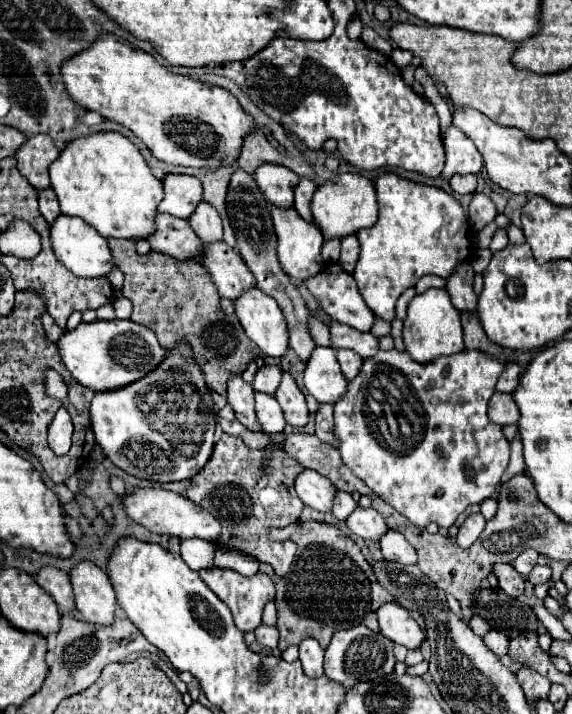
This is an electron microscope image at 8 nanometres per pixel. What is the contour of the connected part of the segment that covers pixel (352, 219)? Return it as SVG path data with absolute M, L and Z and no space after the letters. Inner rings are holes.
M340 173L324 181L312 199L312 215L322 229L324 243L331 238L354 235L364 227L372 227L378 221L378 199L374 183L358 173Z

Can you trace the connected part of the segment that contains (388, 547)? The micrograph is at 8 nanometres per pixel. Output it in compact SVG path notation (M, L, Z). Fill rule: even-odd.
M388 531L380 539L380 547L382 547L382 555L386 561L396 561L396 563L404 563L404 565L416 565L418 563L414 547L398 531Z

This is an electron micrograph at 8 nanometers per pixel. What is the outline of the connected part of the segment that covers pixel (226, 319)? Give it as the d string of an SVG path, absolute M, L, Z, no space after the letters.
M110 239L110 247L114 251L114 263L116 267L124 273L124 287L122 287L122 295L126 299L132 301L134 311L132 311L132 321L144 327L150 327L160 345L164 349L168 347L176 347L176 343L188 341L188 345L192 347L192 355L198 363L198 367L204 371L204 381L208 383L208 387L212 391L216 391L218 395L226 397L226 387L228 387L228 379L230 375L242 375L248 367L250 361L254 361L256 357L266 357L260 347L256 347L246 335L244 329L240 327L240 321L236 319L236 315L226 315L220 309L220 295L216 291L216 285L212 283L212 277L208 275L208 269L198 263L198 261L178 261L174 257L168 257L164 253L156 253L150 251L148 255L140 255L134 247L132 241L124 241L124 239Z

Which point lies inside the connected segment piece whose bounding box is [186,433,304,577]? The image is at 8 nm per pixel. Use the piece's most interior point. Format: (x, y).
(247, 504)

